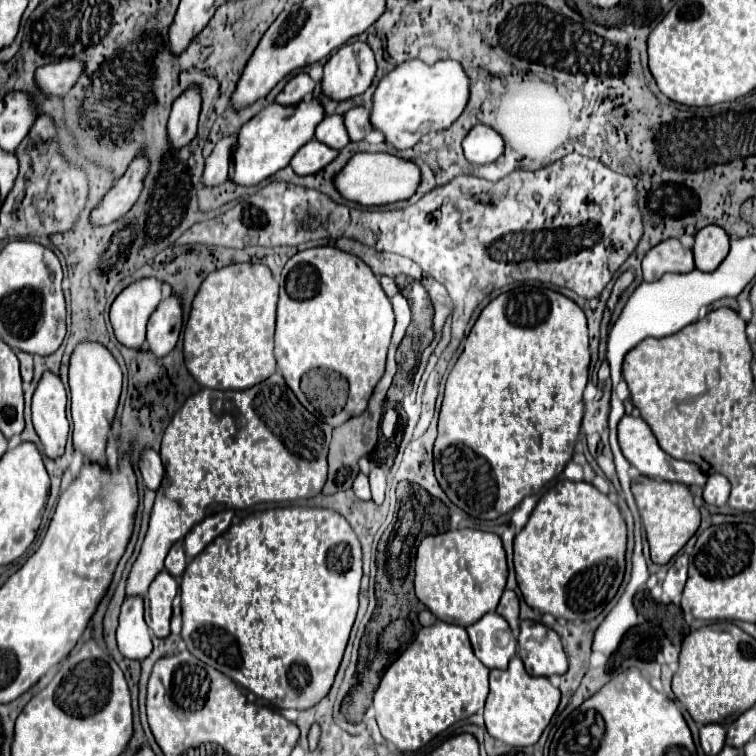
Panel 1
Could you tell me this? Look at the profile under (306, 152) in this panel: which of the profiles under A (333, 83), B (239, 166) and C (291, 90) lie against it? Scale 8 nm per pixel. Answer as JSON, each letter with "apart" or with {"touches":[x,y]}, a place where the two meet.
{"A":"apart","B":{"touches":[298,150]},"C":"apart"}

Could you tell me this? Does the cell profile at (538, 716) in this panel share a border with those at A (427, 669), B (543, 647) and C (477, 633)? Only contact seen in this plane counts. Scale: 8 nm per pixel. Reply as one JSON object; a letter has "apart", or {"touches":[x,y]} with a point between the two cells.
{"A":{"touches":[489,687]},"B":{"touches":[526,668]},"C":{"touches":[506,666]}}

